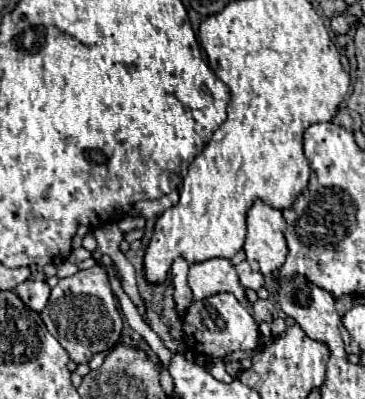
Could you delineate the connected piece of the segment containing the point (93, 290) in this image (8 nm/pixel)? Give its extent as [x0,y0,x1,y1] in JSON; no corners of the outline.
[40,265,122,365]

